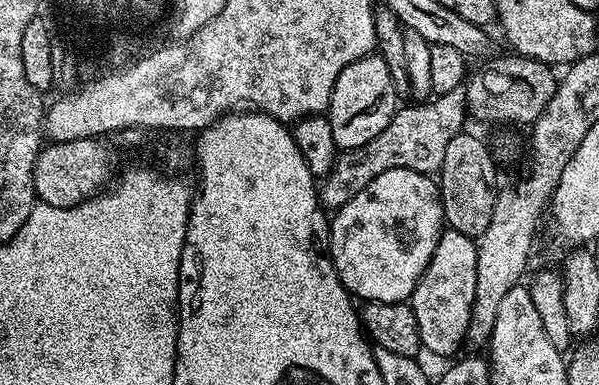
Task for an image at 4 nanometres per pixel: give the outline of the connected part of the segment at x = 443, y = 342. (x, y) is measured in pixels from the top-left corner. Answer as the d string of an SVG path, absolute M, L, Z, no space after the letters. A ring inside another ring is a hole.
M448 228L442 229L441 239L437 241L437 247L435 252L431 256L431 260L427 264L427 268L423 272L423 276L419 280L419 284L413 289L413 297L411 299L411 305L415 312L415 320L419 323L419 336L421 337L421 345L426 351L430 350L433 354L453 354L460 346L463 346L465 342L465 333L469 327L469 321L471 320L471 308L475 304L475 268L477 267L477 243L474 239L463 236L463 232L455 232Z

